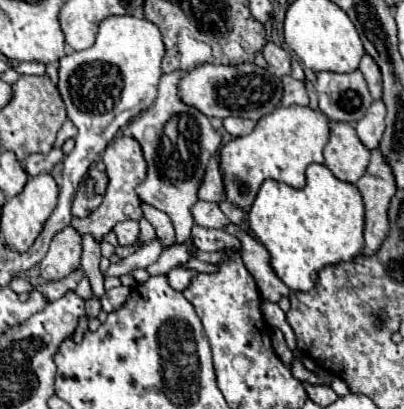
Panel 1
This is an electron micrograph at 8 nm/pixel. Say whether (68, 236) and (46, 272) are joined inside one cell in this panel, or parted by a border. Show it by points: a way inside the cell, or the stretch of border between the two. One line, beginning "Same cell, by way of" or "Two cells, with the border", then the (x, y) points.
Same cell, by way of (43, 266)

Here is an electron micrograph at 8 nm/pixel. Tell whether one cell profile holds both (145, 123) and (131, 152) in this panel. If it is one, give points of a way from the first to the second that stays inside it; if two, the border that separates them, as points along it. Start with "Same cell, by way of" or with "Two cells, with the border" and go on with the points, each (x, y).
Two cells, with the border (121, 135), (131, 136), (141, 145), (146, 163), (146, 177), (145, 180), (142, 180), (142, 183), (137, 185), (135, 191), (142, 203)

